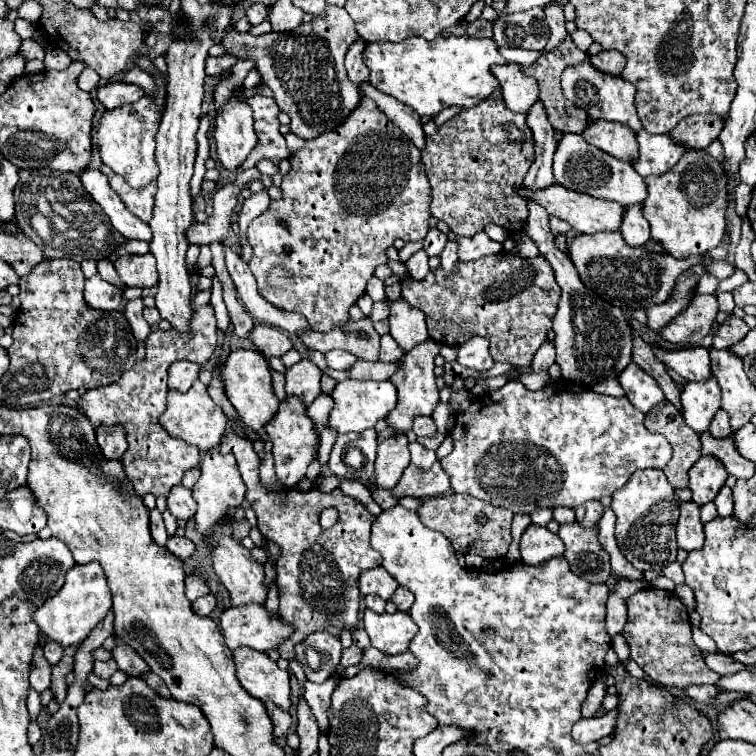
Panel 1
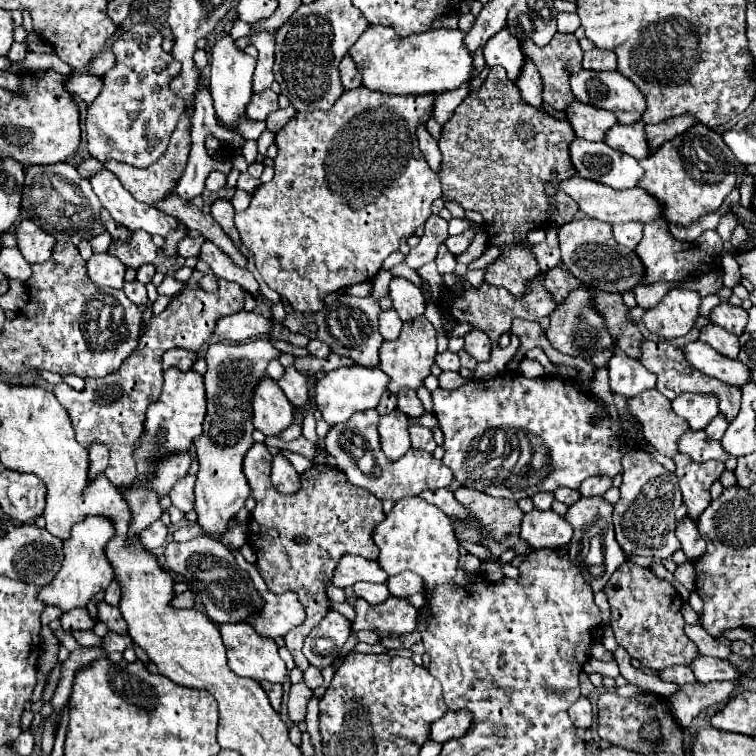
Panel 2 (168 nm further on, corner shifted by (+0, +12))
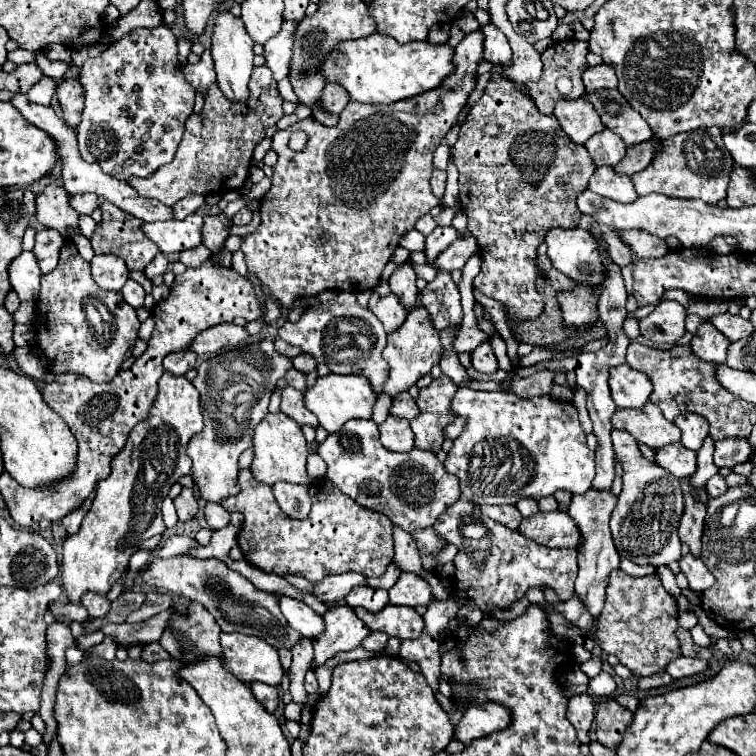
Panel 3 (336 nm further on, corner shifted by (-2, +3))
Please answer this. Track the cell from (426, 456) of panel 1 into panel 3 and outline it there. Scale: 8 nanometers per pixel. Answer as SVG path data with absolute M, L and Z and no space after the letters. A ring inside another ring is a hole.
M441 375L439 379L433 379L425 389L419 389L417 405L421 413L411 421L417 449L441 449L445 441L445 427L455 419L451 413L451 399L455 391L457 385L447 375Z

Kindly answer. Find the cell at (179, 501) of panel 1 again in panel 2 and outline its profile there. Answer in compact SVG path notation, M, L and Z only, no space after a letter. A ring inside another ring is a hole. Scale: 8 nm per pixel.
M187 474L185 478L181 478L173 490L169 492L169 498L171 498L171 504L175 508L179 508L181 512L189 512L193 510L193 484L195 484L195 476Z

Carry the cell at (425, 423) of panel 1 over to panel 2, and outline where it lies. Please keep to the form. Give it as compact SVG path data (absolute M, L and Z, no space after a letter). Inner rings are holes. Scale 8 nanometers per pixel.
M401 390L397 396L397 408L401 412L405 412L407 416L421 416L425 414L425 408L421 404L421 400L417 398L417 394L413 390Z

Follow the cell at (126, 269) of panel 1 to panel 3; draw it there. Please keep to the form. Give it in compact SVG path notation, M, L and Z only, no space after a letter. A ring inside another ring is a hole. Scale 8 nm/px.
M109 201L101 205L103 221L91 235L95 253L113 253L125 259L127 267L145 269L145 265L159 253L157 245L143 233L143 221L131 217Z

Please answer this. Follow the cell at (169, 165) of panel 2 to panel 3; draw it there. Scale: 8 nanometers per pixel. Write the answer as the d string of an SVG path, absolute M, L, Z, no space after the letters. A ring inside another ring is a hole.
M267 65L253 67L249 81L249 101L225 103L225 97L217 83L211 83L205 95L201 113L191 113L185 123L185 135L177 147L171 163L159 167L151 177L131 177L127 183L141 195L157 199L167 207L173 207L189 193L211 195L225 193L229 189L241 189L249 177L251 157L257 143L265 139L265 131L283 117L283 97Z

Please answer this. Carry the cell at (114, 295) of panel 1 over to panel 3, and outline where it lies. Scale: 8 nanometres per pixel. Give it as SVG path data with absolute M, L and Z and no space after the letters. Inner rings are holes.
M95 255L91 259L93 279L99 287L107 291L121 291L125 281L129 279L129 269L121 257L115 255Z

